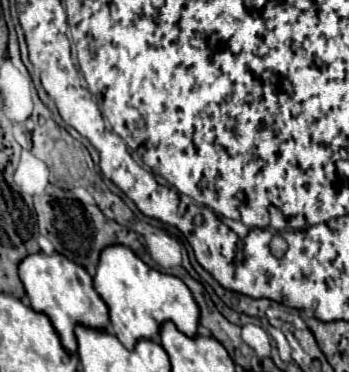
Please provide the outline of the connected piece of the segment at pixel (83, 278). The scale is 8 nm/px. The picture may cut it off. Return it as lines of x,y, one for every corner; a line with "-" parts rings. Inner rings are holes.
30,254
22,260
20,266
20,278
22,284
26,288
26,294
32,302
32,308
36,312
46,314
54,328
58,330
60,338
62,338
62,346
70,352
78,350
78,344
74,342
74,328
78,324
92,328
92,330
106,330
110,320
108,320
108,306
102,302
102,298
98,296
98,292
94,290
92,278
86,270
82,270
82,266
70,262
68,258
64,258
62,254

